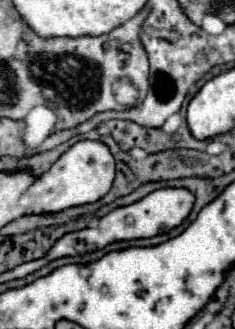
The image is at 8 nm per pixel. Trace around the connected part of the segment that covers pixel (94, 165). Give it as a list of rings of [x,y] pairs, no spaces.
[[[77,141],[73,147],[69,147],[47,173],[43,173],[35,185],[27,191],[25,199],[29,199],[29,211],[31,213],[55,213],[63,211],[73,205],[85,205],[99,201],[113,183],[115,177],[115,159],[109,151],[109,147],[101,141]]]

